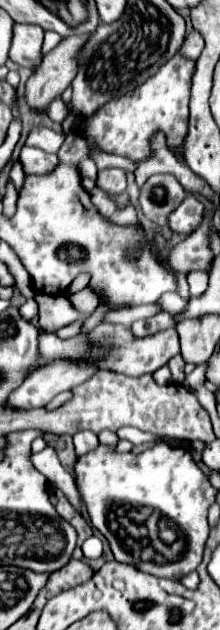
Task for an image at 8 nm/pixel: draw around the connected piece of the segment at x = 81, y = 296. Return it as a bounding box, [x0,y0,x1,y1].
[69,288,97,312]

